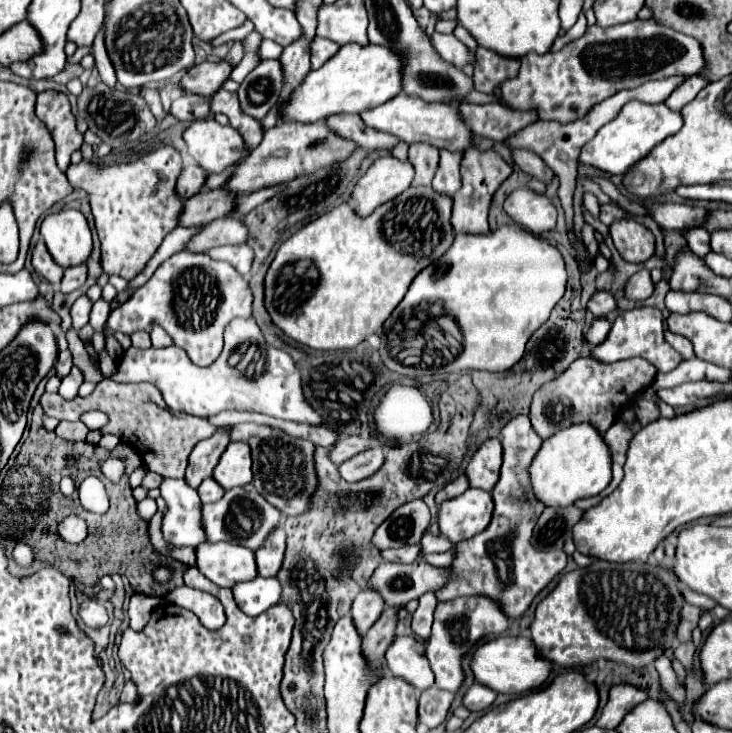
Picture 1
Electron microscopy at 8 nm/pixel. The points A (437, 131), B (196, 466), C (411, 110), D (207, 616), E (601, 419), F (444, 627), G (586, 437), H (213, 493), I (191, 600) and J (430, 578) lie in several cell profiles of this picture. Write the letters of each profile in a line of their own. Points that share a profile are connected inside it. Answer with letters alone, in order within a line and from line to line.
A C
B
D I
E
F
G
H
J

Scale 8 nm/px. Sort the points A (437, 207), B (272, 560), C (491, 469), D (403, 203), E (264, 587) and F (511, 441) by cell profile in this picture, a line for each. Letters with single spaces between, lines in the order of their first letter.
A D
B
C
E
F

